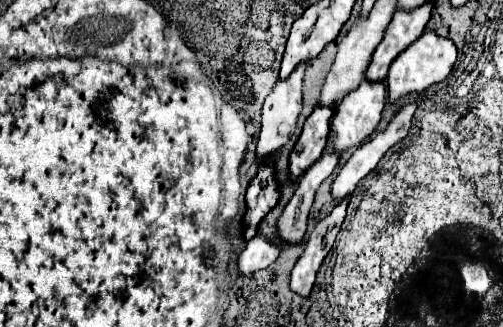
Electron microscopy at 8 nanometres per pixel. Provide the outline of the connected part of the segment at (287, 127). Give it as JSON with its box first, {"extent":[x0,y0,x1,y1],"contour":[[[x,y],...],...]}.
{"extent":[257,63,307,161],"contour":[[[301,63],[287,79],[279,79],[263,103],[261,135],[257,143],[259,161],[279,151],[295,133],[297,117],[301,113],[301,85],[305,67],[307,63]]]}

